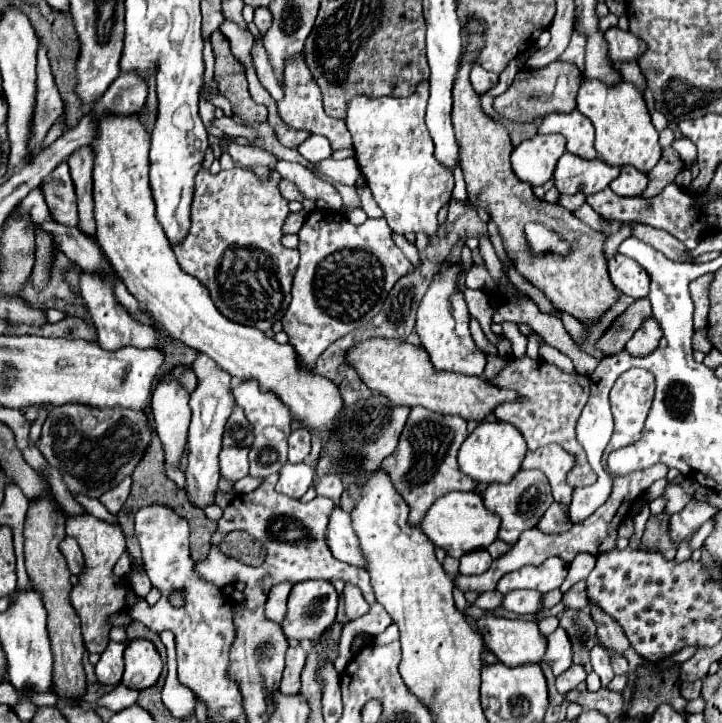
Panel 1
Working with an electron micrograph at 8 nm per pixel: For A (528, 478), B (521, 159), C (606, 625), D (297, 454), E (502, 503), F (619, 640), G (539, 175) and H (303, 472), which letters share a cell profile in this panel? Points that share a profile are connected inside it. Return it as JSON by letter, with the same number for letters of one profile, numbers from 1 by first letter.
{"A":1,"B":2,"C":3,"D":4,"E":1,"F":3,"G":2,"H":5}

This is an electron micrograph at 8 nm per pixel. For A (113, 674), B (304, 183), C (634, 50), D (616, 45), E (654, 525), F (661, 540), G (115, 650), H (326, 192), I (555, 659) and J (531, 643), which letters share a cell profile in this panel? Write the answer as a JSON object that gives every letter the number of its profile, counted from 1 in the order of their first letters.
{"A":1,"B":2,"C":3,"D":3,"E":4,"F":4,"G":1,"H":2,"I":5,"J":6}

